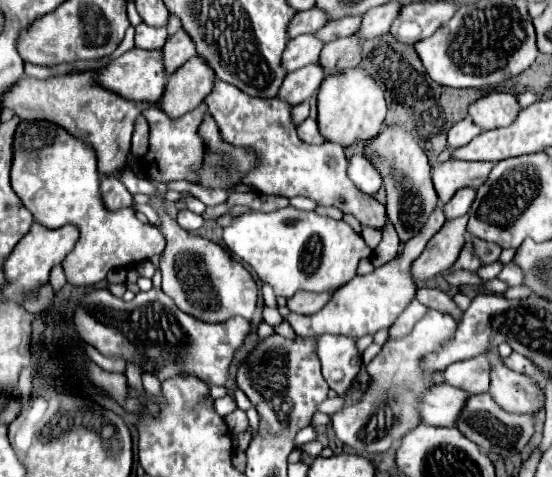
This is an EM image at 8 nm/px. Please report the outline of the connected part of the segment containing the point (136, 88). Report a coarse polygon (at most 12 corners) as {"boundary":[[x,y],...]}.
{"boundary":[[160,50],[124,52],[98,82],[126,100],[158,102]]}

